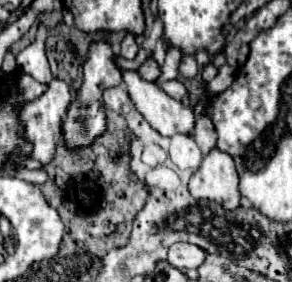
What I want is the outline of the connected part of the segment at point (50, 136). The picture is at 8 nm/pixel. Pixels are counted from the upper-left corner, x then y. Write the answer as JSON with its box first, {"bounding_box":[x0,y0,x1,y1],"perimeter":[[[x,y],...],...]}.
{"bounding_box":[16,78,70,164],"perimeter":[[[52,78],[48,82],[48,88],[44,94],[40,94],[38,98],[34,98],[34,102],[22,102],[22,106],[16,106],[18,108],[18,120],[22,124],[22,136],[26,142],[32,144],[32,158],[42,162],[42,164],[48,164],[54,156],[54,148],[56,148],[56,138],[60,134],[60,124],[62,124],[62,114],[66,114],[70,106],[70,90],[68,90],[68,84],[58,80],[58,78]]]}

